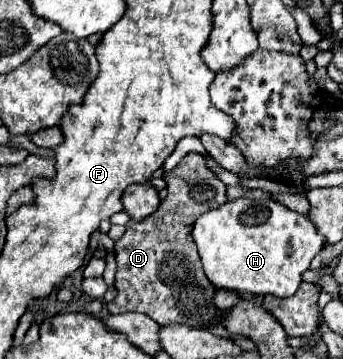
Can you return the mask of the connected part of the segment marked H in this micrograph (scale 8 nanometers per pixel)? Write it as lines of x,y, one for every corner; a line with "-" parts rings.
227,200
223,206
201,214
195,220
191,234
199,248
203,270
215,286
247,290
251,294
275,294
279,298
287,298
297,292
301,274
309,268
313,256
323,248
323,236
315,232
315,226
305,214
291,212
287,206
273,200

